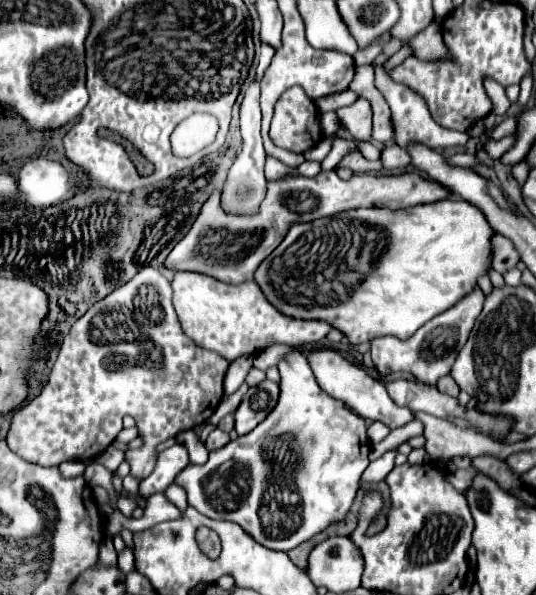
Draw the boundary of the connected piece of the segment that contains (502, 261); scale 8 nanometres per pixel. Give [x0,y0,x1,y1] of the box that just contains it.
[492,233,520,275]

